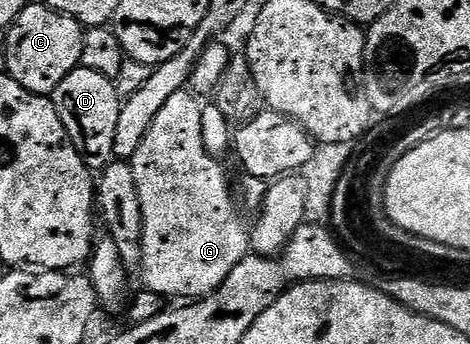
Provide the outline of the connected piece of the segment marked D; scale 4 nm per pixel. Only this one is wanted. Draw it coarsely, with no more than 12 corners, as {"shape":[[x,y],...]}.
{"shape":[[80,65],[51,95],[93,172],[115,161],[123,98]]}

